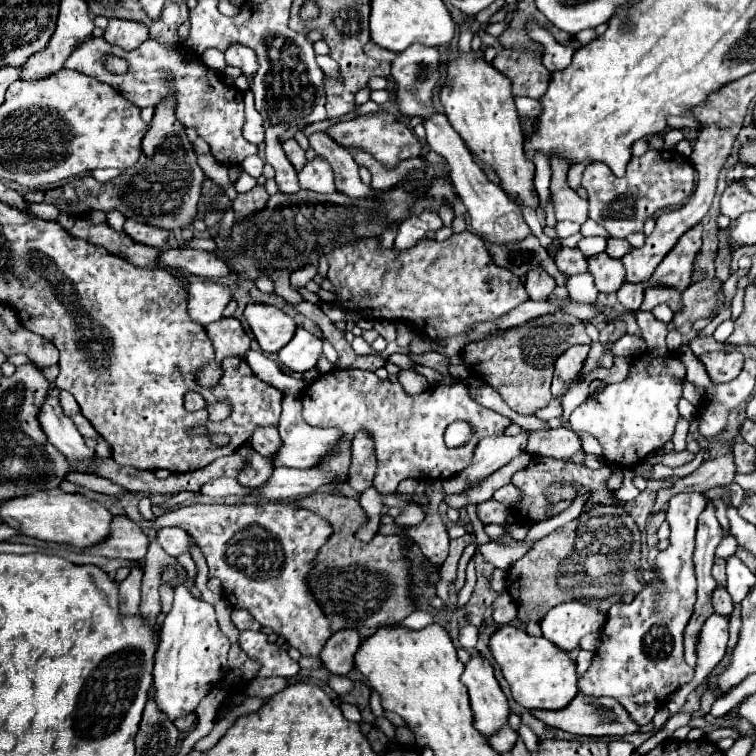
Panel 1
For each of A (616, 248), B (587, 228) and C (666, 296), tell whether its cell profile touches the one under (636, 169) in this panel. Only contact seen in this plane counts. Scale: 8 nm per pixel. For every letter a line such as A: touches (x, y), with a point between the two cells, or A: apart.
A: touches (617, 237)
B: touches (600, 225)
C: apart

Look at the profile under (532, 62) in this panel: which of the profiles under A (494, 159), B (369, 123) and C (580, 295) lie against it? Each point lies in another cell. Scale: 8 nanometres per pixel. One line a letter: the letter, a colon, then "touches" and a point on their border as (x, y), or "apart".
A: touches (505, 76)
B: apart
C: apart

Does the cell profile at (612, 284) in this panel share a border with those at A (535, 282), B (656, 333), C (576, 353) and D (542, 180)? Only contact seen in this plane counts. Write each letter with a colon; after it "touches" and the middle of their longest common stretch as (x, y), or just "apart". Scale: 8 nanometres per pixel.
A: apart
B: apart
C: apart
D: apart

